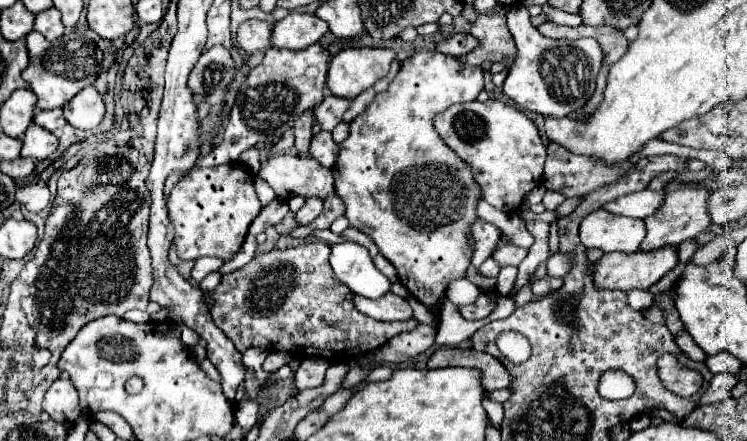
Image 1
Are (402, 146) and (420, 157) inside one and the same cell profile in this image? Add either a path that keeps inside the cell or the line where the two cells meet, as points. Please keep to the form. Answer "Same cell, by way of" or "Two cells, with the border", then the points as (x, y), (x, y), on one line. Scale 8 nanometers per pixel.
Same cell, by way of (419, 158)

